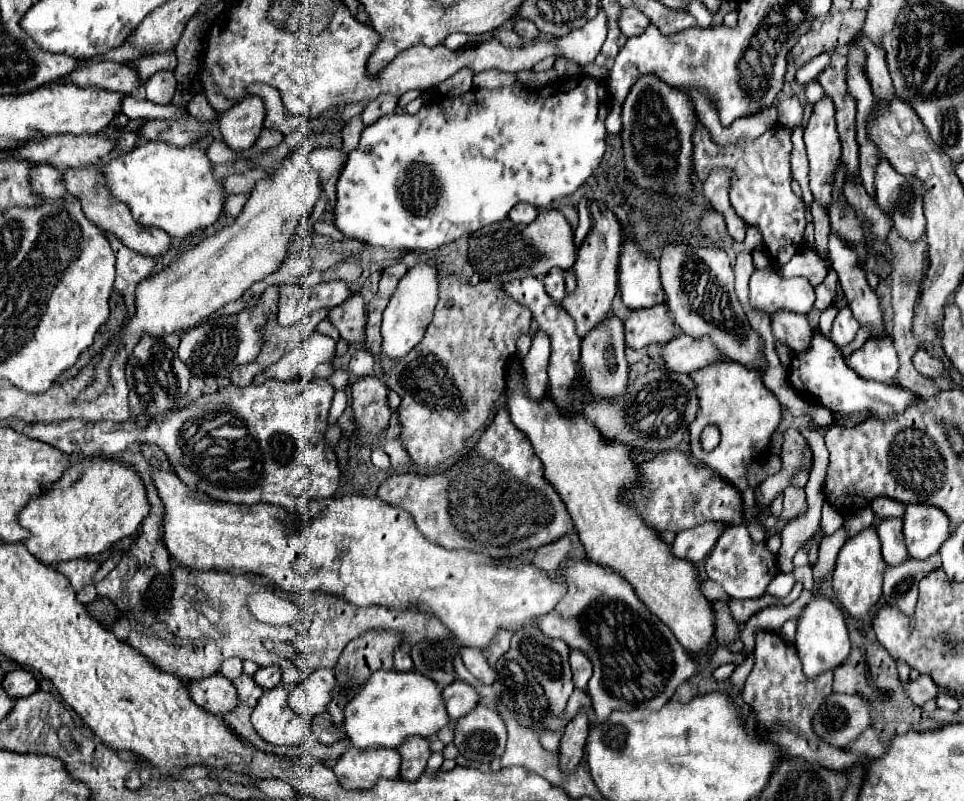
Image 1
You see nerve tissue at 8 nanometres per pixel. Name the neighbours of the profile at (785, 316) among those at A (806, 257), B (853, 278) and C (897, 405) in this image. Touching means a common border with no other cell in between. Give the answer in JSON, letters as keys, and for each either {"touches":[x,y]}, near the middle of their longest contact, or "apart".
{"A":"apart","B":"apart","C":{"touches":[807,346]}}

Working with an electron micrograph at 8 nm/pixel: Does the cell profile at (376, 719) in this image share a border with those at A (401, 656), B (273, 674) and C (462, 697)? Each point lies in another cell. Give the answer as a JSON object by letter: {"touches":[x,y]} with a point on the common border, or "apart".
{"A":{"touches":[401,670]},"B":"apart","C":{"touches":[445,705]}}

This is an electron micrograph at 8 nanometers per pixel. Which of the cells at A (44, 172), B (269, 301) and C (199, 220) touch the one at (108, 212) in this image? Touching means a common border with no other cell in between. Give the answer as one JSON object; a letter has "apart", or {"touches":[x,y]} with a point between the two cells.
{"A":{"touches":[65,183]},"B":"apart","C":{"touches":[130,209]}}

